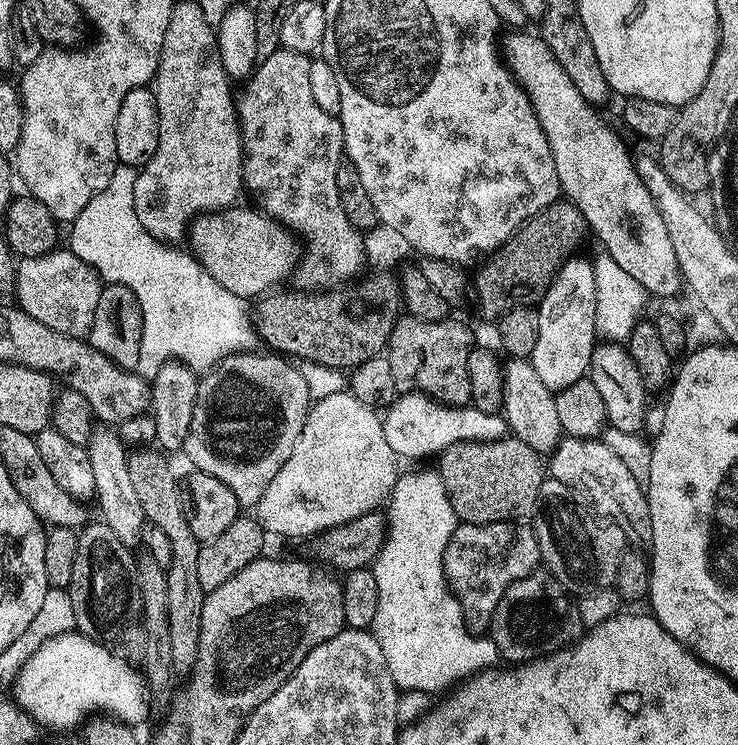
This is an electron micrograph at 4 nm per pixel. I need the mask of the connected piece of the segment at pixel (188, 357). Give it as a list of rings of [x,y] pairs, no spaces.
[[[119,163],[116,168],[110,182],[107,183],[106,189],[102,190],[102,193],[96,194],[94,198],[86,204],[86,209],[82,210],[82,213],[76,220],[71,223],[70,228],[70,244],[68,244],[69,251],[72,251],[74,255],[86,262],[97,275],[108,284],[120,284],[126,286],[134,294],[136,301],[139,304],[140,313],[143,318],[143,334],[142,343],[139,346],[138,354],[138,366],[135,371],[137,375],[143,377],[145,380],[151,380],[156,377],[161,369],[165,367],[169,362],[183,362],[191,371],[197,374],[203,374],[212,368],[218,361],[223,360],[225,356],[233,356],[236,352],[245,351],[249,347],[248,344],[248,332],[250,336],[250,308],[246,305],[245,297],[238,294],[230,294],[230,290],[226,290],[222,286],[218,286],[218,282],[214,282],[214,278],[210,278],[210,274],[205,270],[196,257],[189,254],[187,251],[175,252],[175,247],[164,246],[138,222],[137,215],[134,214],[134,183],[137,181],[138,170],[132,167],[128,167],[125,164]]]

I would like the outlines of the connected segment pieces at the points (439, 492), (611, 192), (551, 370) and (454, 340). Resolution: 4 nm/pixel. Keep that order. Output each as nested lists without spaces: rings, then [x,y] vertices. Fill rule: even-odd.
[[[439,471],[401,475],[392,487],[387,501],[386,519],[388,538],[371,565],[374,578],[378,582],[378,614],[374,614],[370,631],[376,637],[378,646],[382,646],[382,654],[386,654],[386,666],[397,689],[420,688],[423,684],[448,688],[455,680],[467,681],[481,670],[491,669],[488,667],[498,660],[494,642],[487,635],[477,634],[466,627],[460,604],[455,594],[449,590],[448,580],[444,576],[446,546],[458,521]]]
[[[512,34],[512,37],[508,41],[503,41],[502,50],[509,68],[512,71],[513,76],[519,81],[520,85],[524,87],[524,92],[530,98],[530,102],[534,106],[534,114],[538,114],[538,122],[542,126],[542,130],[546,134],[546,142],[550,142],[550,154],[554,154],[554,170],[558,170],[558,182],[560,183],[560,191],[566,197],[567,203],[574,205],[577,210],[582,214],[587,231],[592,232],[600,239],[600,244],[605,253],[610,258],[614,258],[614,262],[618,264],[626,272],[630,274],[630,278],[633,282],[639,286],[643,291],[648,291],[652,296],[660,296],[664,292],[664,288],[676,288],[681,287],[682,277],[680,274],[680,267],[678,266],[678,258],[674,258],[674,242],[670,242],[670,234],[666,231],[666,222],[664,221],[665,213],[660,210],[656,205],[653,189],[647,188],[643,185],[643,182],[636,174],[636,168],[633,159],[629,156],[620,142],[617,134],[610,128],[604,125],[604,120],[599,116],[597,109],[585,101],[581,94],[578,94],[578,90],[574,88],[574,83],[570,82],[570,78],[566,75],[566,72],[562,70],[562,66],[555,60],[554,54],[551,53],[550,46],[547,42],[542,40],[539,35],[534,36],[520,36],[524,34]]]
[[[569,258],[561,264],[556,276],[538,305],[538,342],[534,342],[532,365],[538,378],[546,382],[553,394],[573,382],[585,379],[592,366],[592,353],[598,347],[595,332],[595,266],[591,259]]]
[[[405,315],[397,320],[386,349],[397,393],[418,392],[443,405],[465,407],[472,398],[468,355],[473,347],[474,341],[467,326],[459,324],[455,318],[422,322]]]

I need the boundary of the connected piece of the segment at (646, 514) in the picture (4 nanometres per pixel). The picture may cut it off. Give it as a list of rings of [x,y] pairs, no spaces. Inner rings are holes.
[[[570,436],[561,439],[547,457],[546,468],[551,479],[562,482],[567,488],[572,489],[581,501],[591,505],[605,521],[618,525],[629,545],[651,545],[650,506],[645,489],[640,487],[625,463],[600,438],[579,440]]]

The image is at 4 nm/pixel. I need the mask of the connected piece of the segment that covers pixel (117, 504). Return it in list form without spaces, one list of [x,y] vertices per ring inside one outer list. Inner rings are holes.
[[[98,430],[93,433],[93,440],[88,445],[88,457],[90,467],[94,469],[94,486],[96,494],[94,504],[100,507],[99,519],[110,530],[114,530],[118,542],[122,542],[128,548],[135,549],[136,543],[141,543],[146,532],[144,511],[138,503],[138,497],[134,486],[130,482],[130,466],[128,465],[128,452],[126,444],[119,435],[112,430]],[[141,535],[141,536],[140,536]]]

